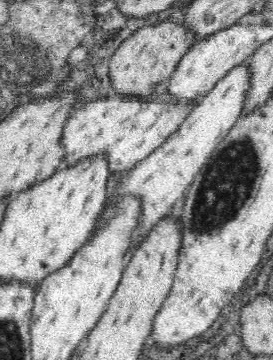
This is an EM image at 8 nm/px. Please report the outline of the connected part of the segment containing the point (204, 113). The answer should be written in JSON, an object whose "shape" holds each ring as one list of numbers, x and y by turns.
{"shape":[[250,59,228,70,215,87,202,97,186,120,179,125,179,129,171,133,152,154,125,173,125,179,121,181,117,193,141,195,142,198,142,217,138,229,135,229,129,254,144,240,155,222,166,218,175,209,175,205,181,204,188,186,193,183,213,150,229,135,231,128,243,114,243,104,249,96,253,80,253,70,250,69,249,62]]}

